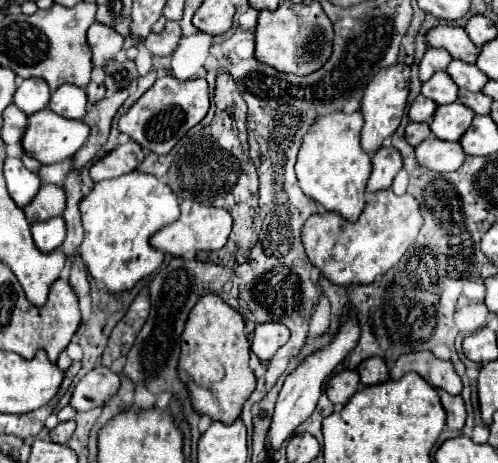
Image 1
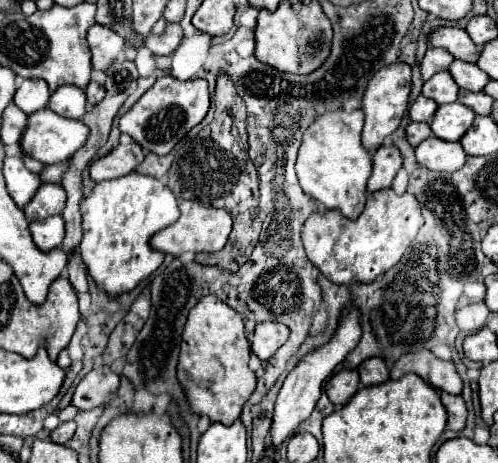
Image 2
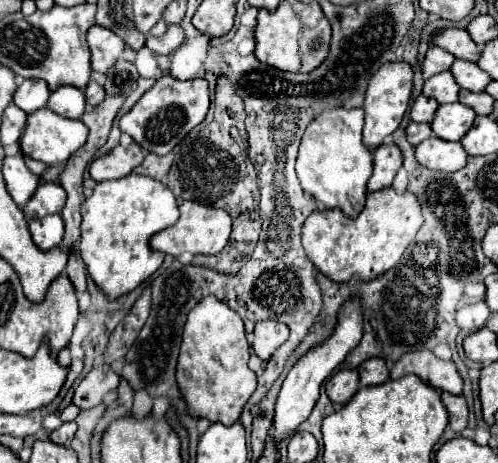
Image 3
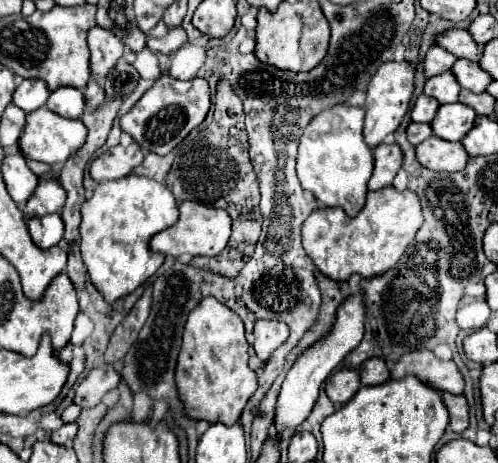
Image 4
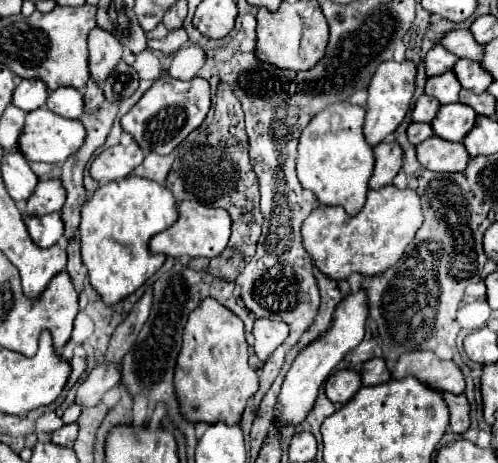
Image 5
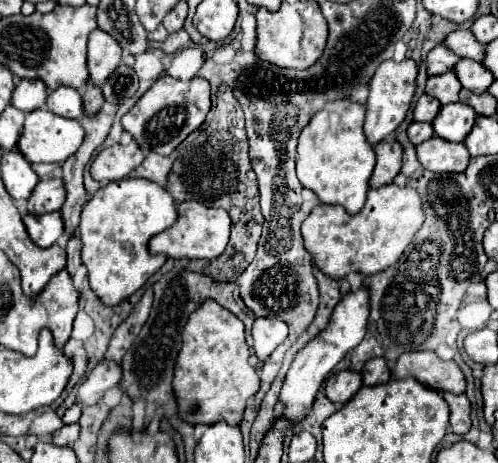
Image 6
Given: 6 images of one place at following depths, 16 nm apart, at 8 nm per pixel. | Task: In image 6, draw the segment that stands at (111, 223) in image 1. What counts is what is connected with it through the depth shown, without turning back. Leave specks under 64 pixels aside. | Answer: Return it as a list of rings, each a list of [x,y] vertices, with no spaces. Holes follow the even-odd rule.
[[[128,178],[108,182],[84,204],[78,234],[82,240],[82,264],[88,268],[92,290],[106,306],[116,306],[132,296],[156,274],[166,256],[150,254],[148,240],[170,228],[178,218],[176,204],[168,190],[152,180]]]

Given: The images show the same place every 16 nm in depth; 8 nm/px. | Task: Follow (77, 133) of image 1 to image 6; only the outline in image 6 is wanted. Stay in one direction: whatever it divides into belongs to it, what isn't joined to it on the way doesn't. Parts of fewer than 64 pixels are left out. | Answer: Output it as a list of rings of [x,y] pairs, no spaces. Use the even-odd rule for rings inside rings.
[[[38,108],[34,112],[26,114],[24,130],[18,140],[18,150],[24,154],[28,162],[52,162],[52,164],[62,164],[68,156],[72,156],[84,140],[84,128],[78,120],[62,118],[46,108]]]

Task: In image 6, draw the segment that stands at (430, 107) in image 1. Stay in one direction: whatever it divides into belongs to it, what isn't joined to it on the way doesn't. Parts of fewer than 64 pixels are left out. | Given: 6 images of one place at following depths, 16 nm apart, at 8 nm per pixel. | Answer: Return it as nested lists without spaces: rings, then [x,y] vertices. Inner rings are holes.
[[[422,94],[414,106],[414,120],[416,122],[432,122],[440,110],[440,102],[428,94]]]

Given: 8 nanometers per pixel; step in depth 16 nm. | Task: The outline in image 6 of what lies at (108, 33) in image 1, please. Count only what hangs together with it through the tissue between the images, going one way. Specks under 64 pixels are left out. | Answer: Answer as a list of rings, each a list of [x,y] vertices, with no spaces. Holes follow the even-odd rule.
[[[100,28],[92,30],[88,38],[88,70],[90,80],[100,86],[120,64],[122,48],[108,36],[108,32],[102,32]]]

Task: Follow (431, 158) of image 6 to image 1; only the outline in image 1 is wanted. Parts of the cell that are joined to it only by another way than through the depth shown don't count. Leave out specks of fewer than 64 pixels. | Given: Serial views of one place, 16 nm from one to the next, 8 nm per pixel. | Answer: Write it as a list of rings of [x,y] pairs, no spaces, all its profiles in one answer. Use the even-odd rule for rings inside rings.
[[[434,136],[416,146],[416,160],[420,166],[434,172],[454,172],[464,164],[464,156],[458,142],[442,142]]]

